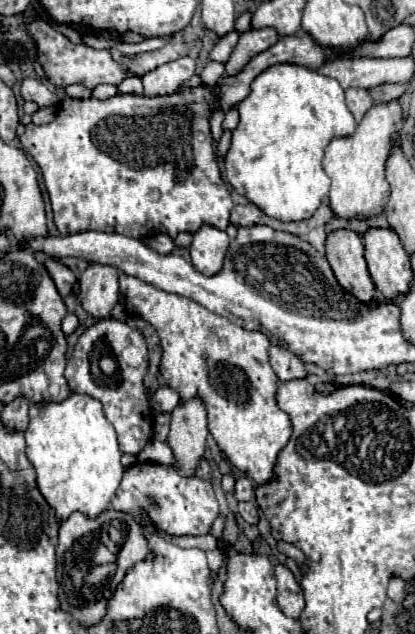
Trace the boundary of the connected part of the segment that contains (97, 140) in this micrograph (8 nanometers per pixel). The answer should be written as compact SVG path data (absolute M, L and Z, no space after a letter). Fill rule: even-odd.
M308 34L302 36L282 36L272 48L254 56L236 76L224 74L216 86L200 84L194 88L184 88L168 96L144 96L144 94L116 94L108 100L98 98L70 98L62 96L58 114L50 124L36 126L28 124L26 132L20 136L22 146L30 152L42 170L44 186L48 190L54 222L62 236L68 232L116 232L132 238L152 238L160 232L176 236L178 232L198 232L200 224L212 224L214 228L226 230L228 216L232 210L230 192L220 178L220 170L214 156L214 142L208 130L208 122L214 110L228 110L240 104L250 94L252 80L276 64L300 64L316 70L330 54L312 42Z

